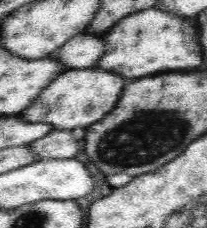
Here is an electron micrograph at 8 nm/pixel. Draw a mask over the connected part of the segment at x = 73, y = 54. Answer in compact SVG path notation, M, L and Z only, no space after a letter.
M79 34L66 41L54 52L52 58L63 63L67 69L94 67L98 61L98 51L102 51L103 40L89 34Z

